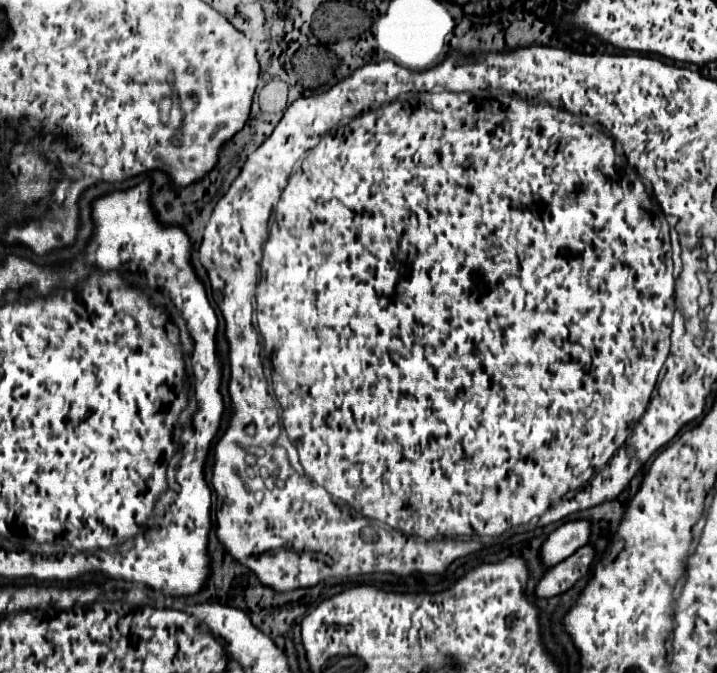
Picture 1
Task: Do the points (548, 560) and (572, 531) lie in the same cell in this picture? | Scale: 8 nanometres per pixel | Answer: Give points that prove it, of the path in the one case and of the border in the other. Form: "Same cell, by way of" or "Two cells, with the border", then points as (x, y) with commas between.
Same cell, by way of (553, 552)

